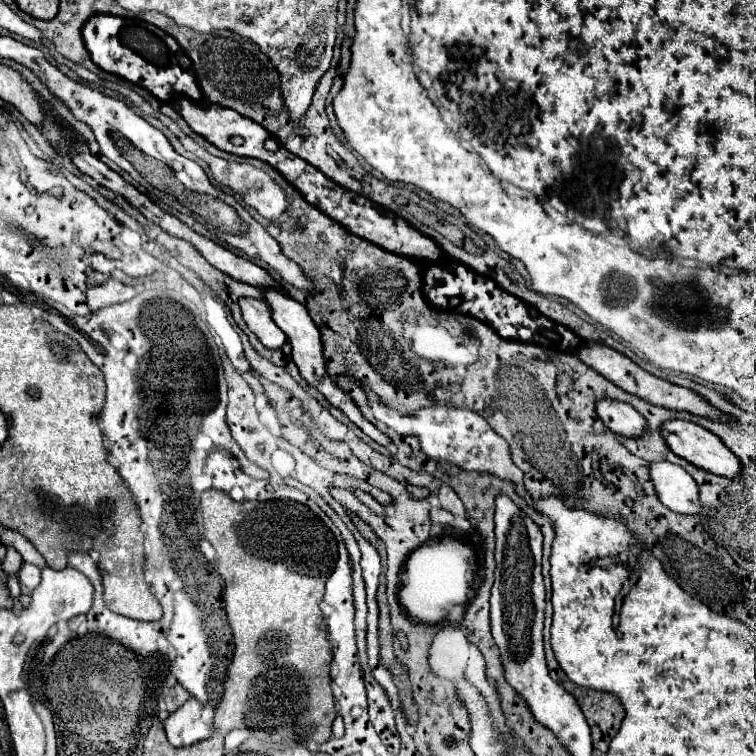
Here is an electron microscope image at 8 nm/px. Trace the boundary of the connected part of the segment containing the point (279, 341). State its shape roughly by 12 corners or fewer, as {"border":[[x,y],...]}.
{"border":[[239,298],[243,320],[265,348],[281,348],[285,334],[263,300]]}

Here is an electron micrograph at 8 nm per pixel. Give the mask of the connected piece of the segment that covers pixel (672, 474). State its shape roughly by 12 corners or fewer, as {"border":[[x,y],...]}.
{"border":[[671,462],[651,464],[659,500],[699,514],[699,486]]}

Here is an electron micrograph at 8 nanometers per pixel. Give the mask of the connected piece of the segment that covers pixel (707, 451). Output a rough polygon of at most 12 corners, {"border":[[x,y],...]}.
{"border":[[665,422],[669,448],[689,464],[729,480],[743,462],[709,430]]}

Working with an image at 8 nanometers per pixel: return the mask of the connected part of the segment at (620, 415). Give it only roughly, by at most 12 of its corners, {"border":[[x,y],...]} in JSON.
{"border":[[597,402],[603,424],[619,436],[639,440],[647,420],[631,404]]}

